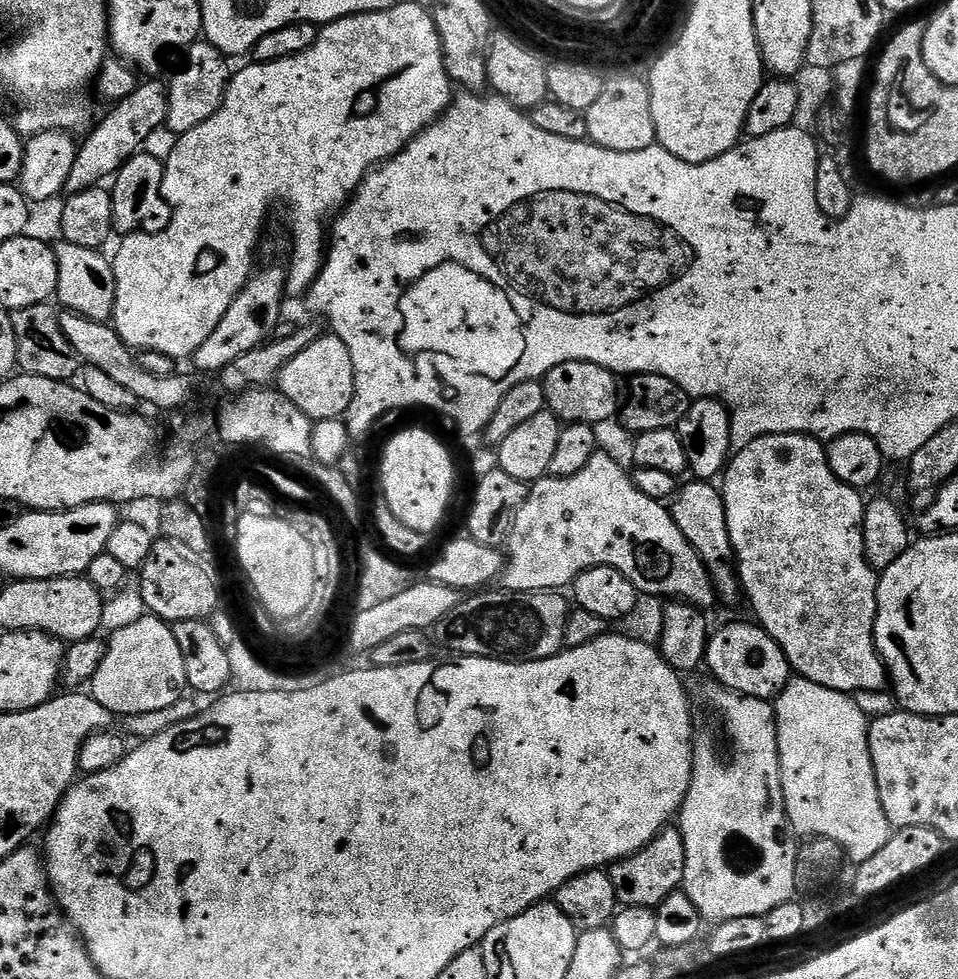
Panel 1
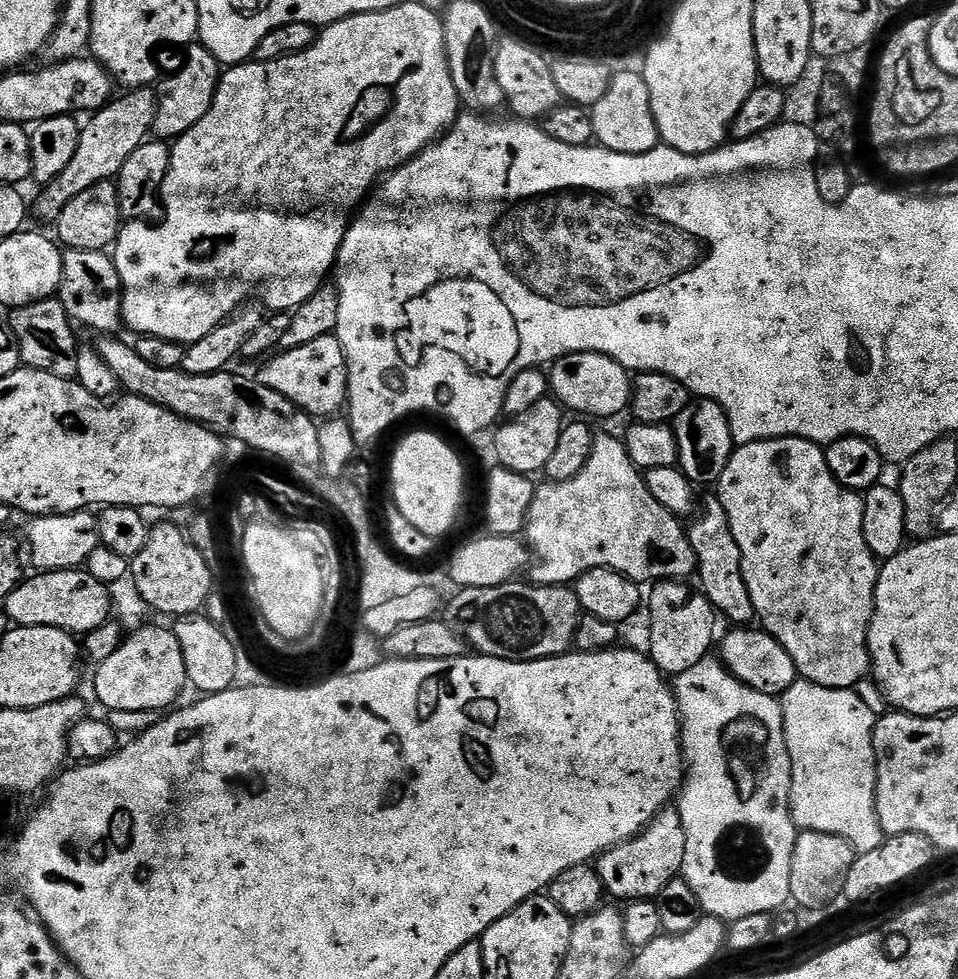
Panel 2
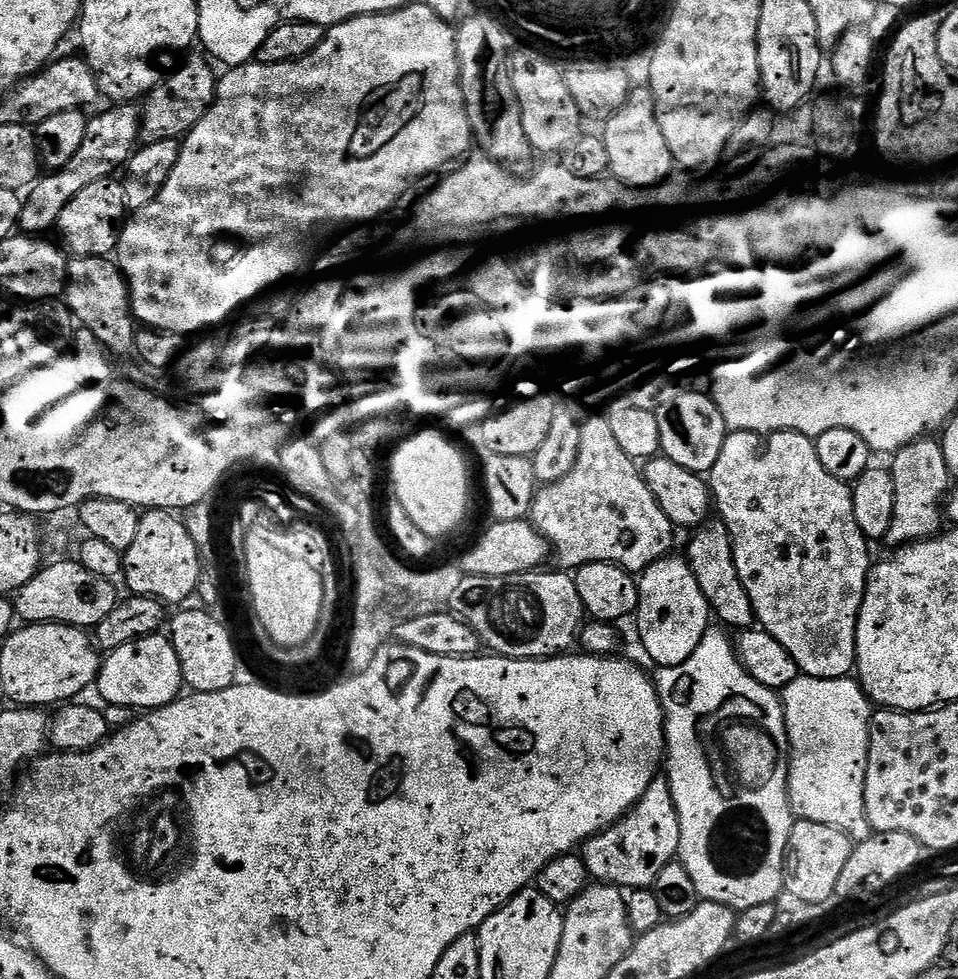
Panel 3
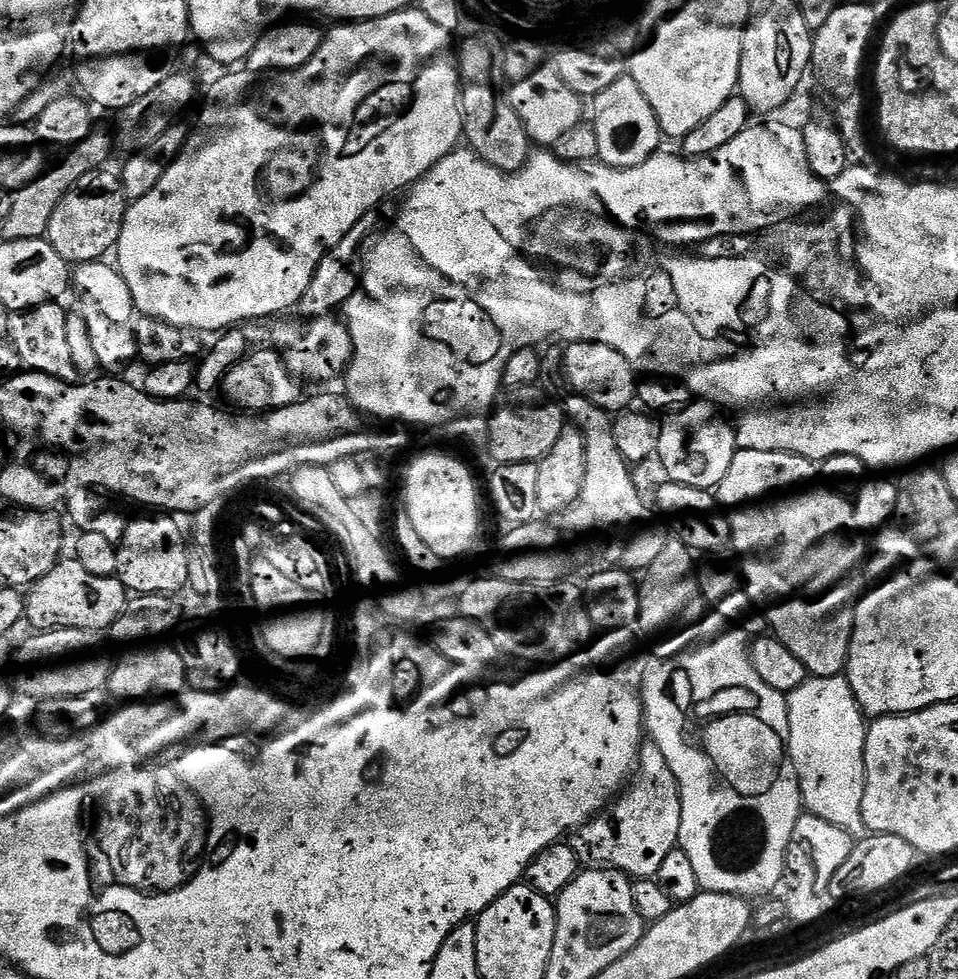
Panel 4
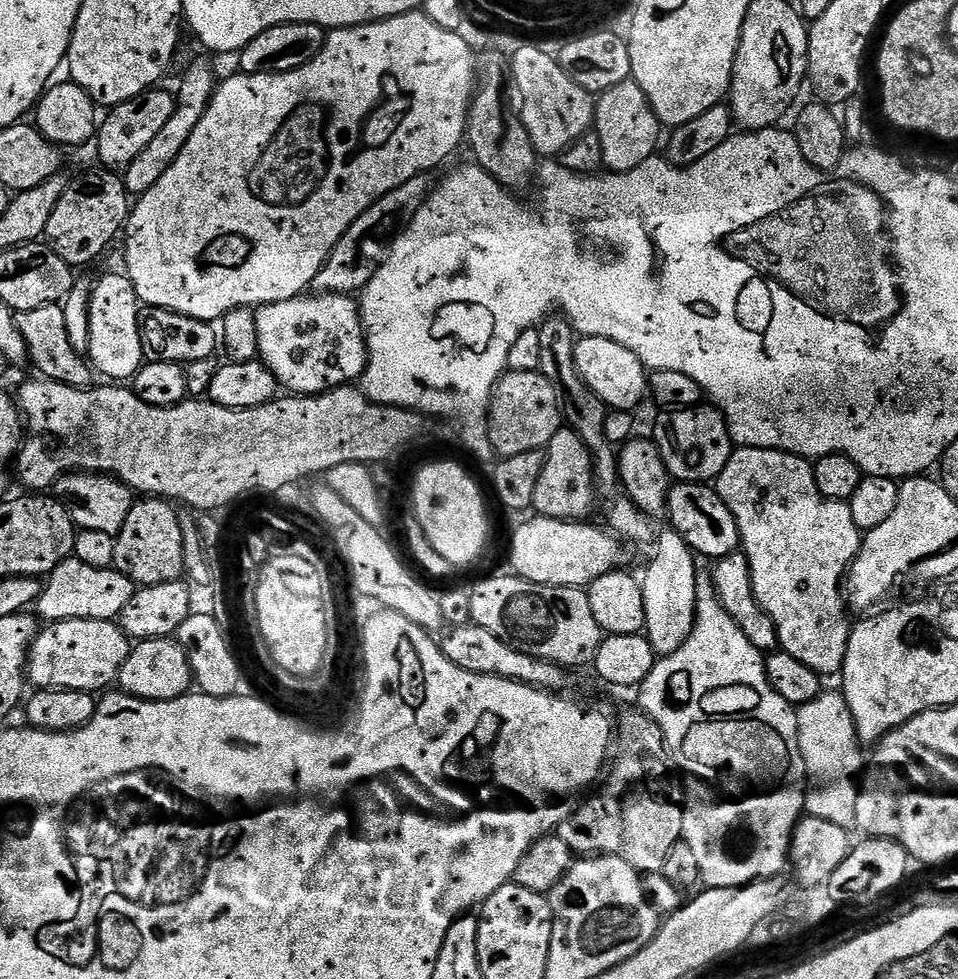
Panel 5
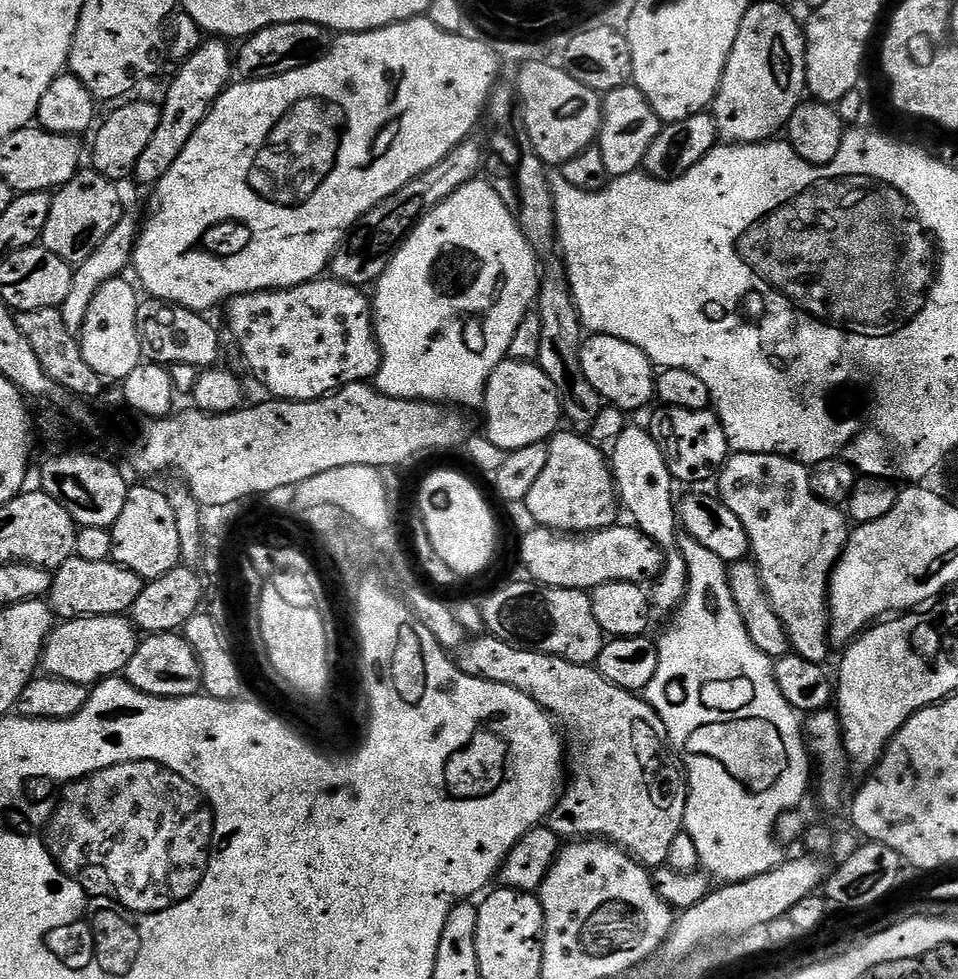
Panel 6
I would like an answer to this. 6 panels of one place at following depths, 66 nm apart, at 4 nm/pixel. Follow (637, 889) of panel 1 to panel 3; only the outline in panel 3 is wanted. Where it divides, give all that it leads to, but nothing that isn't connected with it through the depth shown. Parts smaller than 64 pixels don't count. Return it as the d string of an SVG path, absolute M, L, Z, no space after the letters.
M658 778L649 786L641 802L620 823L613 825L599 836L593 836L583 845L582 855L588 867L589 877L593 881L610 884L613 888L621 890L635 890L637 888L651 889L658 876L662 874L662 870L666 870L666 866L677 859L679 851L680 819L676 803L667 779Z

